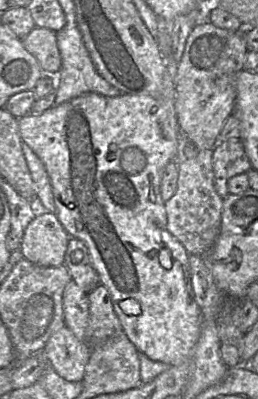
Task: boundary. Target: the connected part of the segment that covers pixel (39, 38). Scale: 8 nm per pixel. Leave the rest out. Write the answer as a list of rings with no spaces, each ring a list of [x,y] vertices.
[[[35,27],[22,39],[25,49],[37,60],[43,74],[58,75],[62,61],[57,46],[56,32]]]

